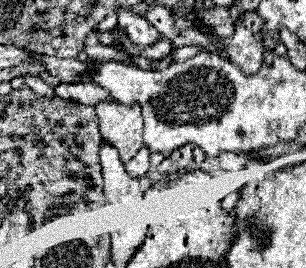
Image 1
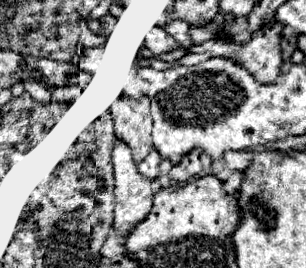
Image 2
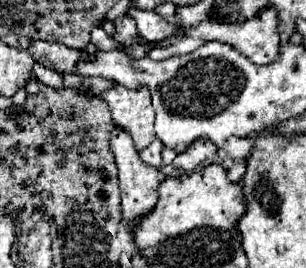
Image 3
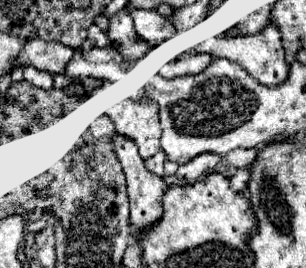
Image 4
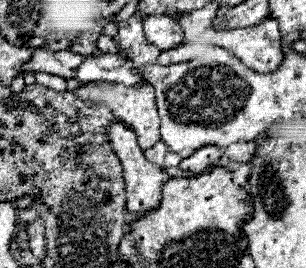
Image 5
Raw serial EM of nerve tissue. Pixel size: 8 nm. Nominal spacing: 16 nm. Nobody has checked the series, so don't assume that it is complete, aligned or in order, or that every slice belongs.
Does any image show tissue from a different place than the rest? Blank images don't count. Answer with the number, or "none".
none

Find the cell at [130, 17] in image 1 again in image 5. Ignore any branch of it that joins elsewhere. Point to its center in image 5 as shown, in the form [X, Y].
[164, 32]

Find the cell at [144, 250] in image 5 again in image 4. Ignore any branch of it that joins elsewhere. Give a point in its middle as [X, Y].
[202, 245]

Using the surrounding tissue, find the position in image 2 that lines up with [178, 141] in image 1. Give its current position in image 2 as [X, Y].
[184, 145]

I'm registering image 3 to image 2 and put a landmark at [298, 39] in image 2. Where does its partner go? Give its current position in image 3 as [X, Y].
[295, 21]

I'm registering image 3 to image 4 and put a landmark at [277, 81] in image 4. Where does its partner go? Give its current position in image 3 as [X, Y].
[267, 61]

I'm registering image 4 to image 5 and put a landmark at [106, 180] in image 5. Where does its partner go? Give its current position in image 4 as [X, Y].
[111, 190]

